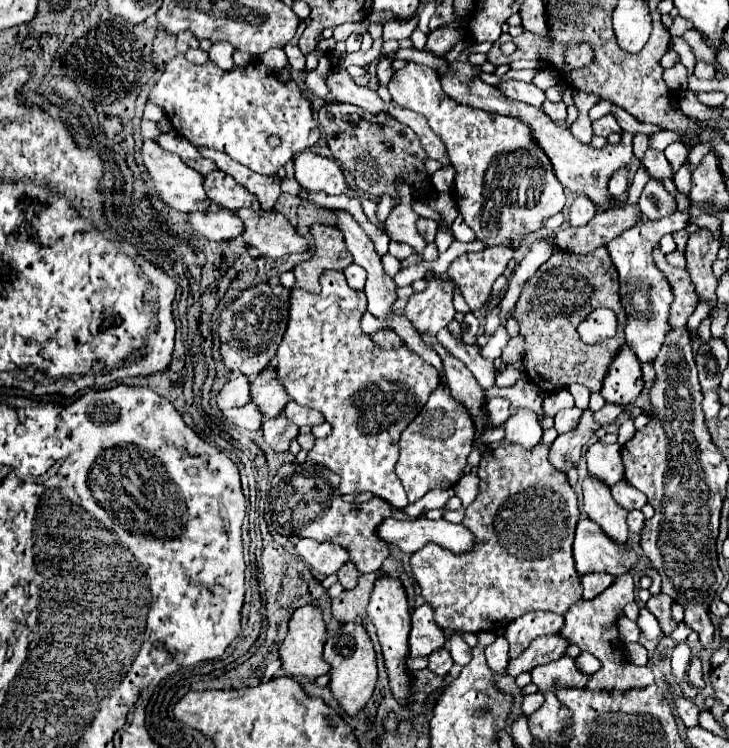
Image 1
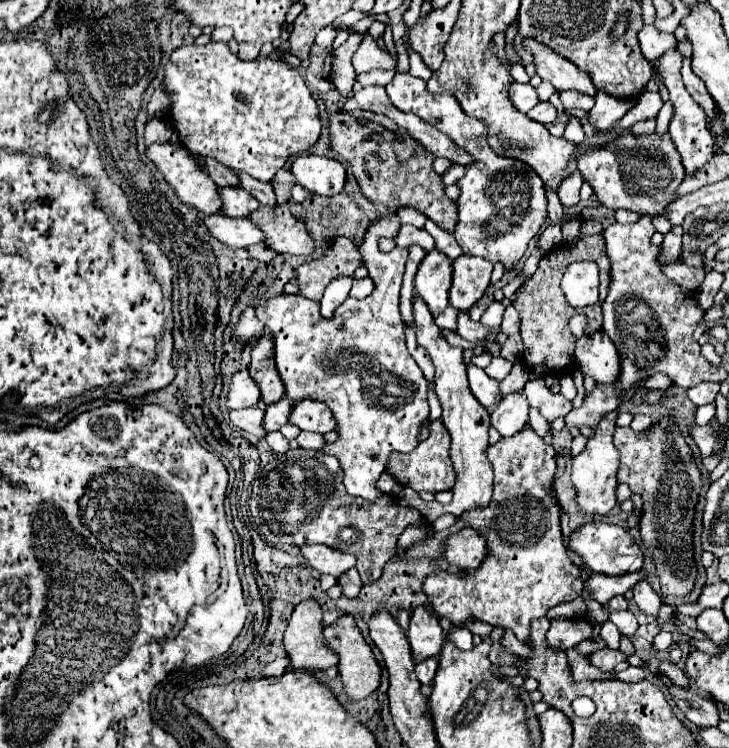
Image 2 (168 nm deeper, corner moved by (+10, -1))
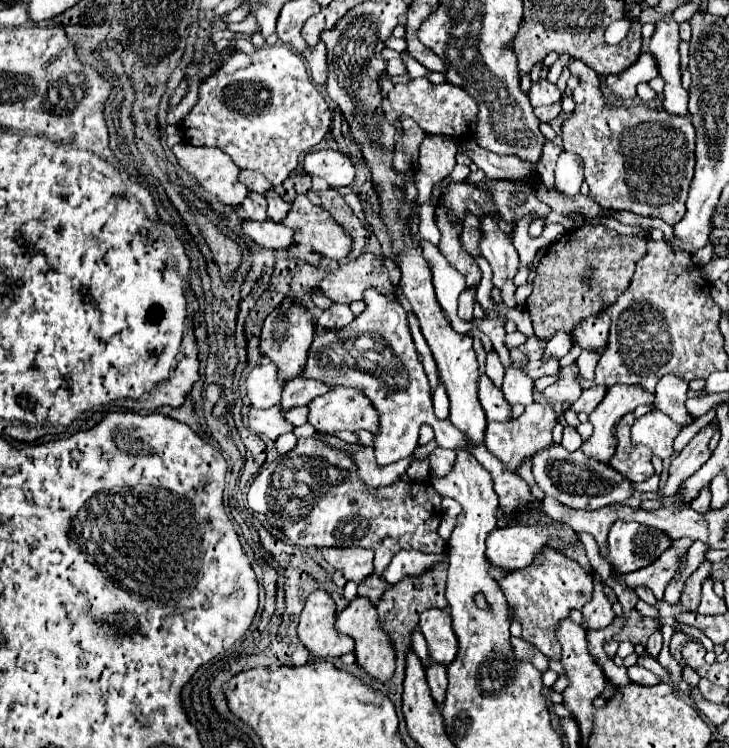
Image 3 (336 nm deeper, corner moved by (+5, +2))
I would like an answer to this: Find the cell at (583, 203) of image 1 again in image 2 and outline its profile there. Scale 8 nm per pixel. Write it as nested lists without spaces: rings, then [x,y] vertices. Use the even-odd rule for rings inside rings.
[[[578,173],[570,175],[568,179],[562,181],[562,185],[558,187],[558,197],[564,207],[574,207],[580,201],[580,185],[582,183],[584,183],[584,179]]]

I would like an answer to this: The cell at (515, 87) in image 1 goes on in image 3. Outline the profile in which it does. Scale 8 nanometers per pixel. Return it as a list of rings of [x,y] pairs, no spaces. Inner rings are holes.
[[[537,80],[537,82],[533,82],[531,92],[529,92],[531,106],[555,104],[555,102],[561,100],[561,96],[563,96],[563,92],[555,84],[551,84],[549,80]]]

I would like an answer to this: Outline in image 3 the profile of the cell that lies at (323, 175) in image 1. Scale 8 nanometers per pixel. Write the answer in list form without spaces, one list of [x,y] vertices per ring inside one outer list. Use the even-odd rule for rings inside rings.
[[[313,150],[305,156],[305,172],[329,182],[331,188],[349,186],[355,178],[355,166],[341,150]]]

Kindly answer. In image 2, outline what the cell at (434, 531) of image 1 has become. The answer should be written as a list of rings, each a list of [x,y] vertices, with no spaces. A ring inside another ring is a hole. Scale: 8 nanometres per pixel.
[[[466,527],[452,535],[448,535],[442,541],[442,557],[456,565],[458,569],[478,569],[478,565],[484,559],[484,545],[486,539],[478,535],[474,529]]]

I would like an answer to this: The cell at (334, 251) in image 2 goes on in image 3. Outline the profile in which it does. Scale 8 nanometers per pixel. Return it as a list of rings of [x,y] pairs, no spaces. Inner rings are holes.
[[[363,254],[357,260],[343,264],[337,272],[325,276],[319,290],[333,302],[351,304],[355,300],[363,300],[363,292],[369,286],[391,300],[395,298],[395,288],[389,282],[389,274],[383,262],[371,254]]]

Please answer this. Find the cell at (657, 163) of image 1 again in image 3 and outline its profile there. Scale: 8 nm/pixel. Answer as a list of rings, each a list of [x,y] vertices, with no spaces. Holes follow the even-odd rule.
[[[571,60],[571,74],[579,76],[579,88],[573,90],[575,110],[563,122],[563,148],[581,156],[585,166],[585,180],[589,184],[589,196],[603,208],[629,210],[643,216],[665,220],[669,226],[677,224],[687,208],[687,190],[695,168],[695,128],[691,116],[669,114],[667,110],[651,108],[647,104],[637,106],[613,106],[605,100],[599,88],[599,74],[579,60]]]

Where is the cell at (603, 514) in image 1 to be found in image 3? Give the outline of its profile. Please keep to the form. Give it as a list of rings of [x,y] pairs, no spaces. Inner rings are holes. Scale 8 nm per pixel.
[[[617,384],[607,388],[605,398],[589,414],[589,422],[595,426],[595,432],[581,446],[583,452],[591,458],[609,462],[615,452],[615,444],[617,444],[615,426],[619,424],[621,416],[625,416],[627,412],[633,412],[639,404],[653,404],[653,400],[655,400],[655,394],[647,392],[641,386]]]

